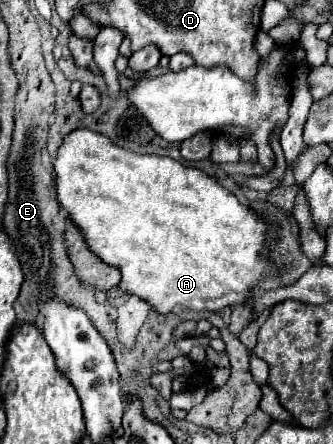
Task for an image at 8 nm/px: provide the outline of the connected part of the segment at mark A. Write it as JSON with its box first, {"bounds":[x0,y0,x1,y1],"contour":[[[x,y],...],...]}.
{"bounds":[54,130,280,314],"contour":[[[74,130],[64,138],[58,150],[54,172],[58,202],[82,230],[88,248],[106,264],[120,268],[120,288],[124,292],[146,300],[162,314],[178,306],[198,312],[220,312],[244,304],[250,292],[276,272],[272,254],[280,226],[268,214],[240,204],[230,190],[202,170],[182,166],[172,158],[134,154],[132,150],[112,144],[112,140],[102,134]]]}

